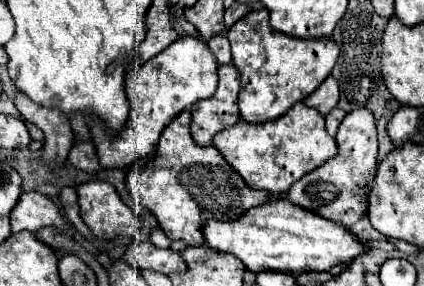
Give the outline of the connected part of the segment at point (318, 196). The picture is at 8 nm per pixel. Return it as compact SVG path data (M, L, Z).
M365 108L349 112L339 124L339 132L335 140L337 140L337 154L331 160L327 160L323 166L319 166L317 170L297 180L291 186L287 198L293 204L313 214L321 214L321 218L325 220L331 220L349 228L361 216L365 216L367 186L371 182L371 176L377 170L377 130L375 130L373 114Z

